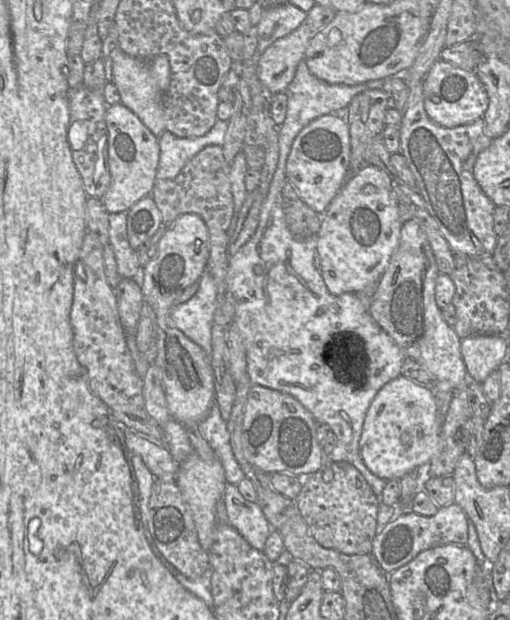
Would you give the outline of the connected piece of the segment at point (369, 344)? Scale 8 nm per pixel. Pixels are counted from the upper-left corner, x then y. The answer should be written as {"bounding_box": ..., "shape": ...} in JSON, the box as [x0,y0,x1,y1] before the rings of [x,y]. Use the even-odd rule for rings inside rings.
{"bounding_box":[226,60,406,501],"shape":[[[304,60],[299,63],[295,77],[285,91],[288,106],[286,118],[279,126],[279,162],[261,207],[259,224],[250,239],[229,258],[226,277],[228,290],[235,303],[232,323],[238,328],[243,339],[247,372],[252,385],[261,385],[292,395],[311,412],[316,420],[329,425],[336,436],[336,445],[326,459],[352,464],[362,474],[379,501],[386,480],[377,477],[366,467],[360,455],[359,441],[372,400],[386,383],[401,375],[401,367],[406,355],[372,318],[369,309],[356,293],[333,295],[329,292],[322,274],[314,265],[317,238],[311,238],[305,242],[299,242],[293,238],[285,221],[282,190],[287,181],[286,164],[292,144],[304,127],[320,116],[337,113],[346,108],[357,94],[366,89],[383,88],[383,85],[391,79],[402,77],[402,73],[398,72],[389,78],[370,80],[356,85],[329,84],[311,74]],[[336,335],[341,335],[338,336],[341,340],[346,339],[349,348],[362,357],[362,374],[348,385],[335,380],[335,364],[328,363],[325,358],[322,358],[322,352],[328,350],[331,339]]]}

